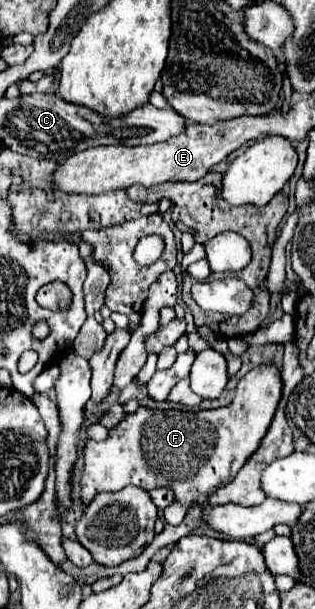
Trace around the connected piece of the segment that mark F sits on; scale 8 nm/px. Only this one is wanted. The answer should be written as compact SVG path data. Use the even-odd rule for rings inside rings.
M262 363L248 371L244 379L240 379L236 387L236 397L228 407L210 409L210 411L152 411L146 407L138 407L134 415L126 415L122 423L110 431L106 441L88 441L84 449L84 475L82 475L82 501L88 505L96 493L100 491L118 491L126 485L136 485L142 489L170 487L176 495L174 505L166 507L164 519L168 525L180 525L184 519L188 505L206 503L210 493L214 493L220 485L226 485L236 477L244 461L256 451L262 437L266 435L272 417L278 409L278 401L282 397L282 381L280 369L274 363Z

